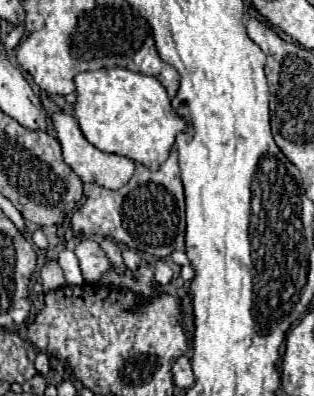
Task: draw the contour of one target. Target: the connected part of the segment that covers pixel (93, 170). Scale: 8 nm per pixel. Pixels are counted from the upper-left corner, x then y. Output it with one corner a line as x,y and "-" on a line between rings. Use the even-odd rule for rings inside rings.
54,112
50,116
52,124
54,124
54,130
56,130
56,138
62,146
62,156
64,156
64,162
80,176
82,182
96,182
104,188
122,188
130,178
132,178
132,172
134,172
134,162
124,158
124,156
118,156
118,154
108,154
108,152
102,152
98,148
94,148
82,134
78,122
74,116
66,114
66,112

